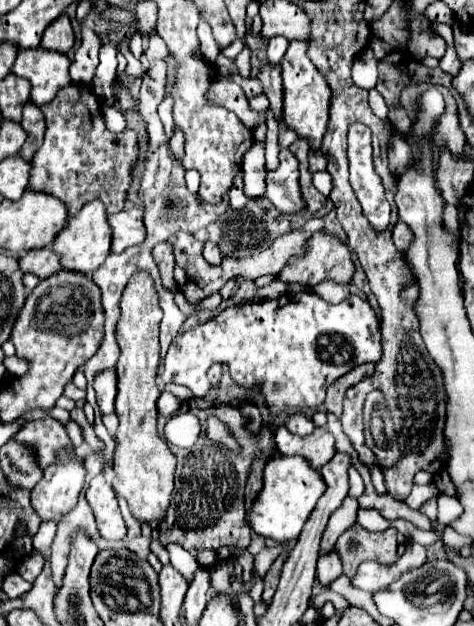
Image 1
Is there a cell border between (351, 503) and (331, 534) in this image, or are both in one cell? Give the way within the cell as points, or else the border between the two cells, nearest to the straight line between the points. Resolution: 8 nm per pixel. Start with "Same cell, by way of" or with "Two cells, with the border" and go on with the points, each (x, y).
Same cell, by way of (341, 519)

